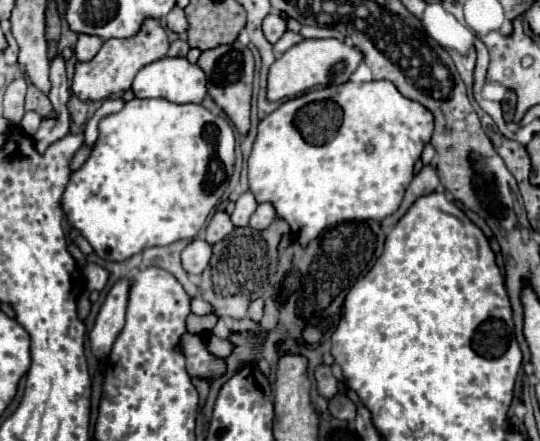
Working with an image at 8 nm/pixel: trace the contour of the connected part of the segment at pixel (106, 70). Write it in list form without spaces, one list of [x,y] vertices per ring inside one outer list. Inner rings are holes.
[[[147,19],[147,23],[143,23],[143,31],[139,31],[139,35],[129,37],[129,39],[109,39],[103,43],[101,51],[91,61],[77,63],[71,91],[81,101],[99,101],[99,99],[107,99],[111,95],[123,93],[131,87],[131,83],[141,67],[145,67],[157,59],[163,59],[167,55],[167,51],[169,51],[169,39],[167,39],[165,29],[155,19]]]

